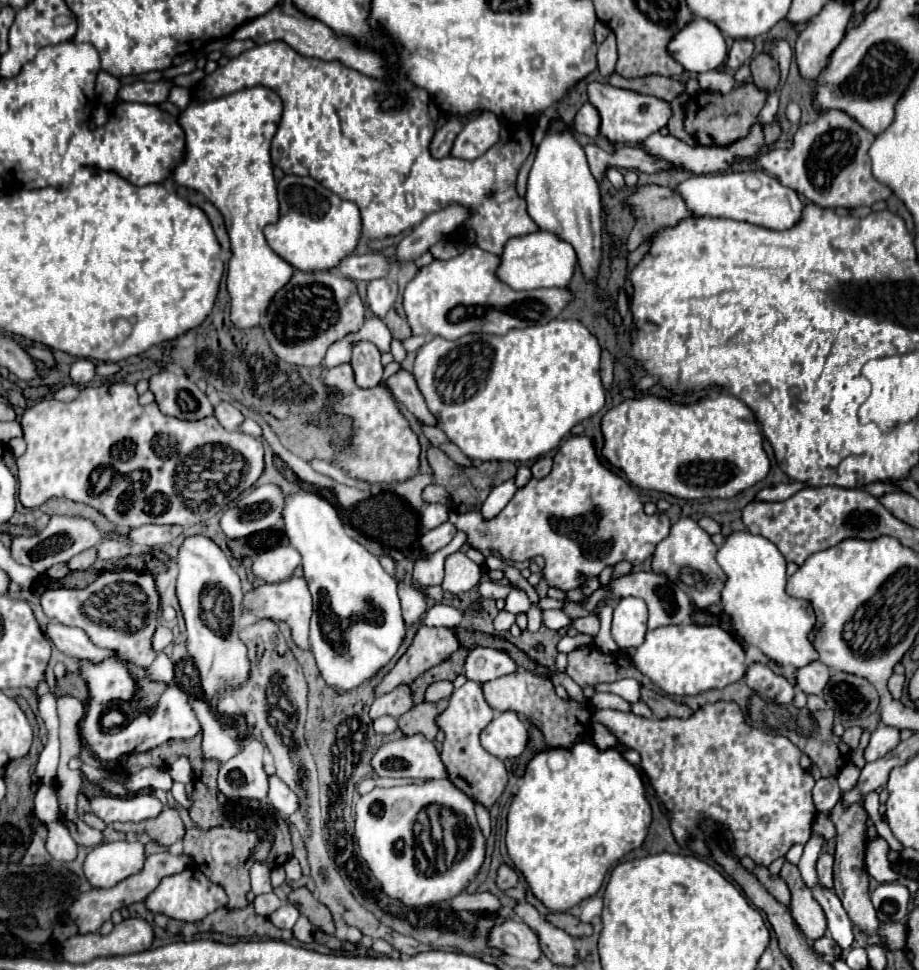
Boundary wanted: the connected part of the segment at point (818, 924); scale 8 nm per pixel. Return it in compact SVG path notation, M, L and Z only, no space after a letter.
M784 861L784 867L780 871L780 877L786 881L792 901L790 901L790 911L796 921L796 925L802 929L802 933L814 941L826 933L826 917L822 907L812 895L812 889L804 883L800 871L796 865Z

